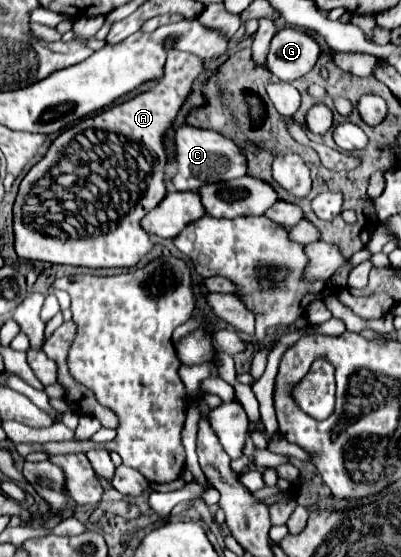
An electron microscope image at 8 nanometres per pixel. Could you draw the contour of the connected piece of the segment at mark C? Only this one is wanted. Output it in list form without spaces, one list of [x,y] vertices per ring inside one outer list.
[[[183,124],[175,128],[173,138],[175,138],[175,162],[177,162],[177,172],[173,176],[175,190],[197,190],[205,182],[223,182],[223,180],[245,176],[247,172],[245,154],[233,144],[233,140],[213,130],[201,130]]]

